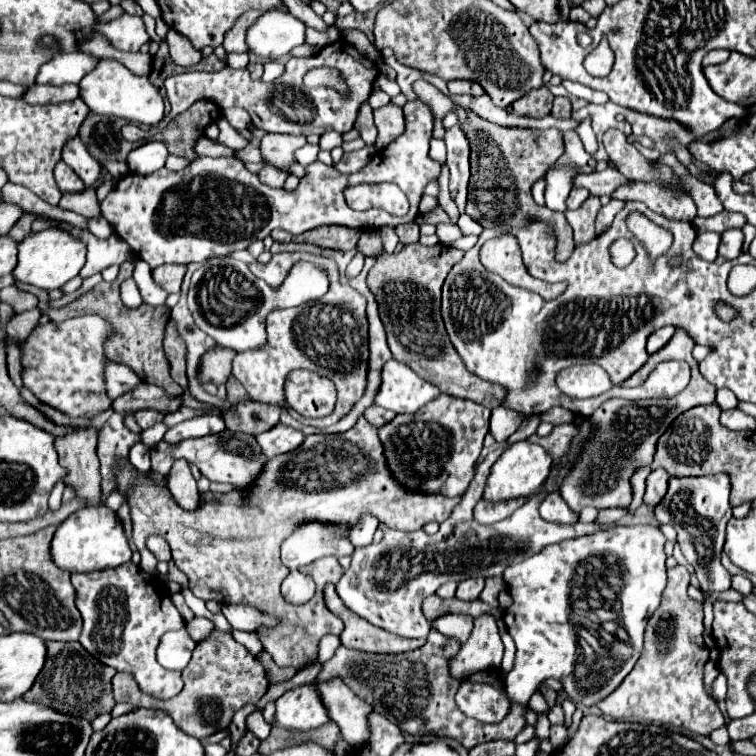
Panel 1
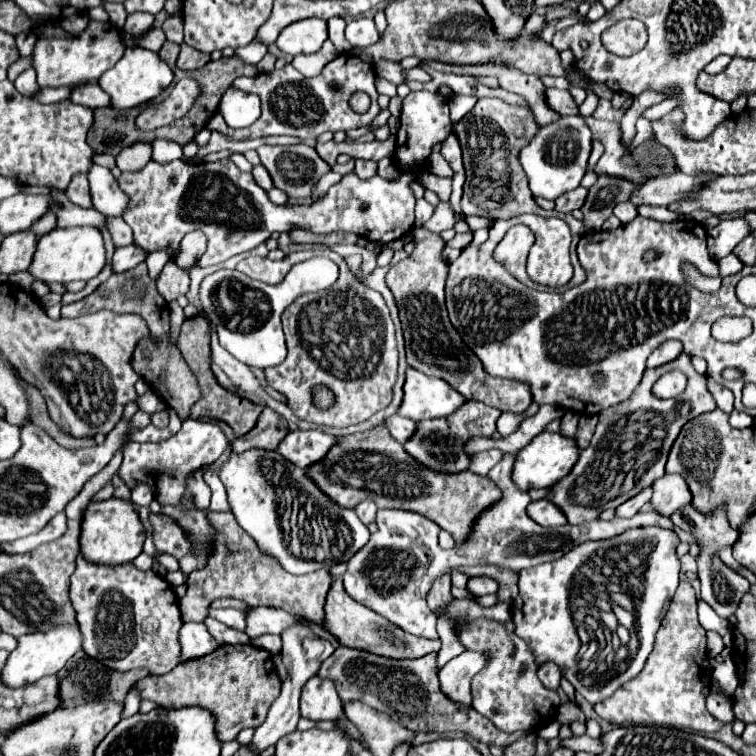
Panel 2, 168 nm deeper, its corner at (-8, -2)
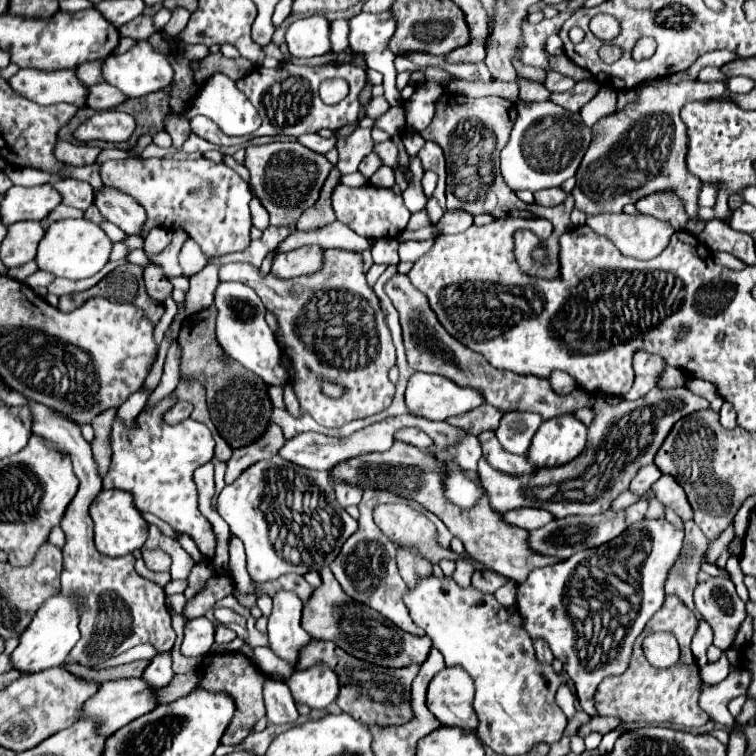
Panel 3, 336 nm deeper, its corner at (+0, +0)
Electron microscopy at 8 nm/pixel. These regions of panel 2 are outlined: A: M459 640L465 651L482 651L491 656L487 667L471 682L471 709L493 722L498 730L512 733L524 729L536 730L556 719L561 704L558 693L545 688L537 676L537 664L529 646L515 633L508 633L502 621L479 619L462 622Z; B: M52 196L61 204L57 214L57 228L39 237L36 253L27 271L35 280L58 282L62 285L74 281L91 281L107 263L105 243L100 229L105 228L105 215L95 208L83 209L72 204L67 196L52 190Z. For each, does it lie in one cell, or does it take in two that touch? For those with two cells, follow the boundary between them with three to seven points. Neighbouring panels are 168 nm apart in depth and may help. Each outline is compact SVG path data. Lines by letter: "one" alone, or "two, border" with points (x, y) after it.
A: one
B: two, border (57, 228), (88, 224), (99, 229)

